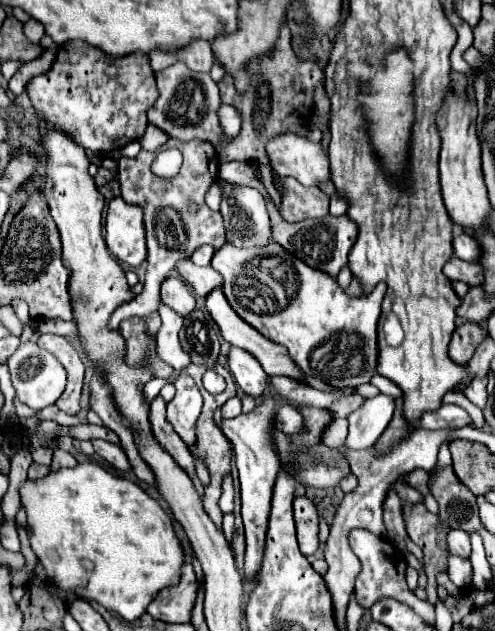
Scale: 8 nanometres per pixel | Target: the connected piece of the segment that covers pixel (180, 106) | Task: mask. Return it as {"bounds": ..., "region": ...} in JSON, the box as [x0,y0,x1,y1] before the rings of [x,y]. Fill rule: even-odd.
{"bounds":[148,62,228,144],"region":[[[176,62],[156,74],[160,98],[156,104],[148,110],[148,122],[158,126],[160,130],[168,132],[174,138],[180,140],[192,140],[192,138],[204,138],[208,142],[216,144],[226,142],[228,138],[222,134],[218,126],[218,108],[220,108],[220,94],[216,82],[208,74],[196,74],[186,68],[184,62]]]}

